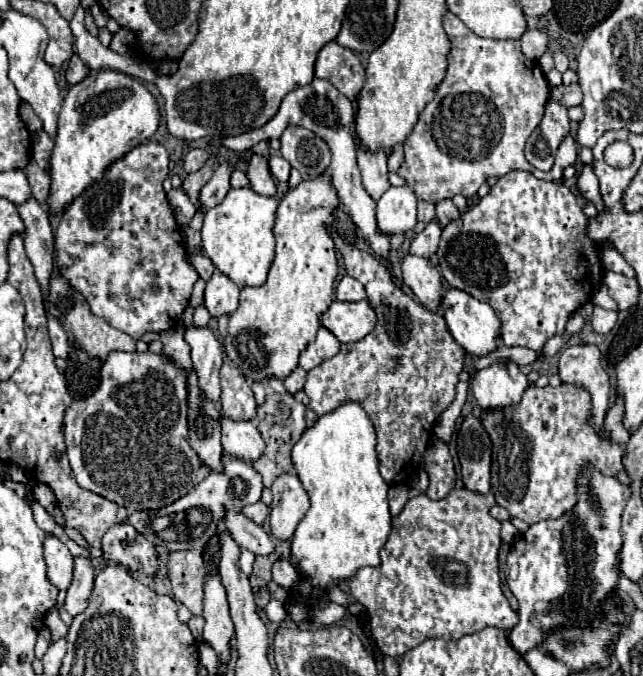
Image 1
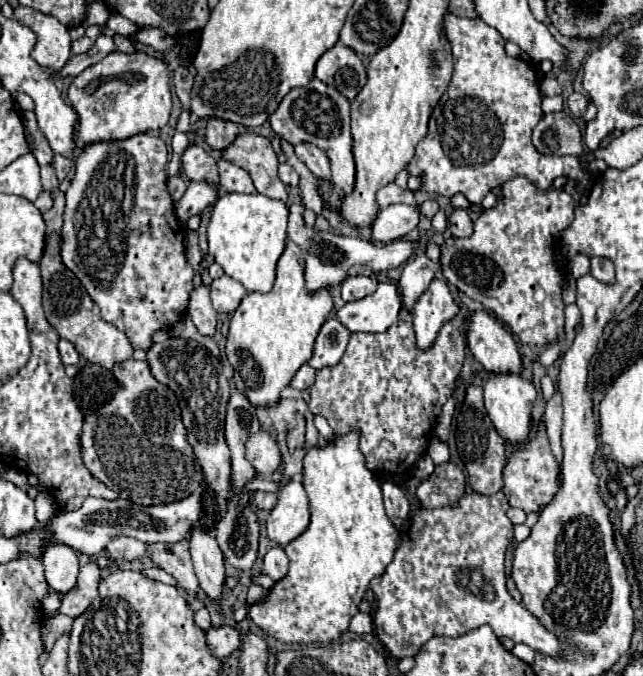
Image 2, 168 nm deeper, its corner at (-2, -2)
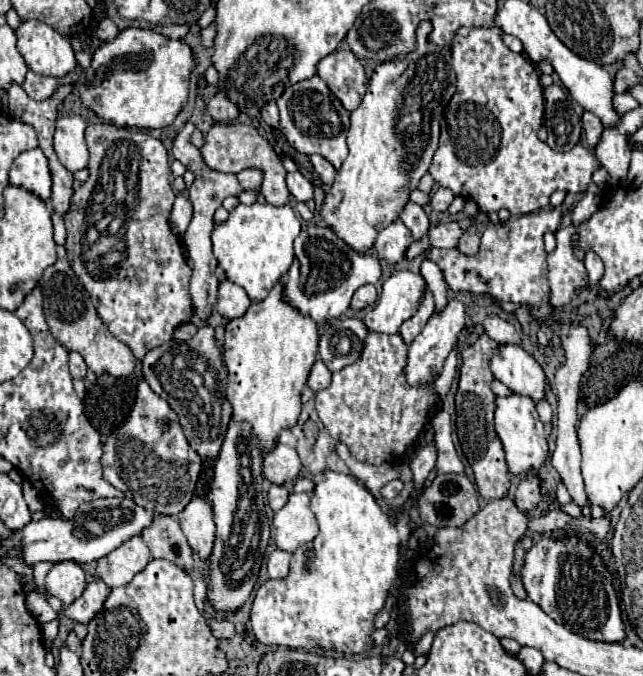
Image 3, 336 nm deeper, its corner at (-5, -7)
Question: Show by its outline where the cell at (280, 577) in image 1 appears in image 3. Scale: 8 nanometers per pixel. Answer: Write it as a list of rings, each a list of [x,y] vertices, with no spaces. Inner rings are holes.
[[[275,550],[275,552],[269,556],[269,562],[267,562],[269,578],[285,578],[287,572],[289,572],[289,560],[291,560],[291,554],[289,554],[289,552]]]

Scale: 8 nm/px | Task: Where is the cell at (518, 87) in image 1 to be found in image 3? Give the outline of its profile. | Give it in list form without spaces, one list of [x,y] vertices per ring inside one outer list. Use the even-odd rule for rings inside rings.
[[[461,28],[455,34],[451,56],[453,70],[457,74],[457,92],[447,106],[439,148],[429,168],[429,174],[435,178],[435,182],[439,186],[451,188],[465,200],[473,200],[481,212],[499,212],[501,208],[507,208],[513,216],[549,208],[549,196],[555,190],[569,194],[585,192],[593,172],[601,164],[597,162],[595,154],[581,144],[577,144],[571,154],[559,154],[537,138],[545,100],[535,64],[523,54],[511,52],[503,44],[499,28]]]

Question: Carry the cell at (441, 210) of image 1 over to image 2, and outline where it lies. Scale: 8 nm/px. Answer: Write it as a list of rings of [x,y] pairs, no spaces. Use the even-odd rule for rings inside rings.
[[[454,209],[448,217],[448,225],[454,237],[468,237],[472,233],[472,219],[464,209]]]

